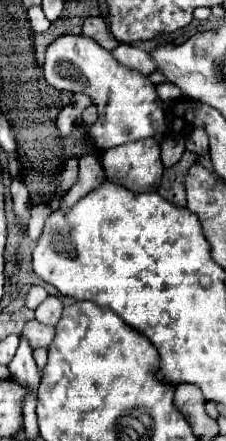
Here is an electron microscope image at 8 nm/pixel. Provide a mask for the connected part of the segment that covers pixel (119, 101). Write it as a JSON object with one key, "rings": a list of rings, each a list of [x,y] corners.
{"rings":[[[63,35],[55,39],[55,43],[51,43],[51,47],[47,49],[43,75],[45,81],[55,89],[91,97],[91,103],[97,107],[99,115],[95,125],[91,127],[91,139],[101,151],[129,141],[139,141],[147,135],[161,137],[169,133],[171,109],[159,99],[155,83],[151,83],[143,73],[121,65],[113,57],[113,53],[105,51],[89,37]]]}

